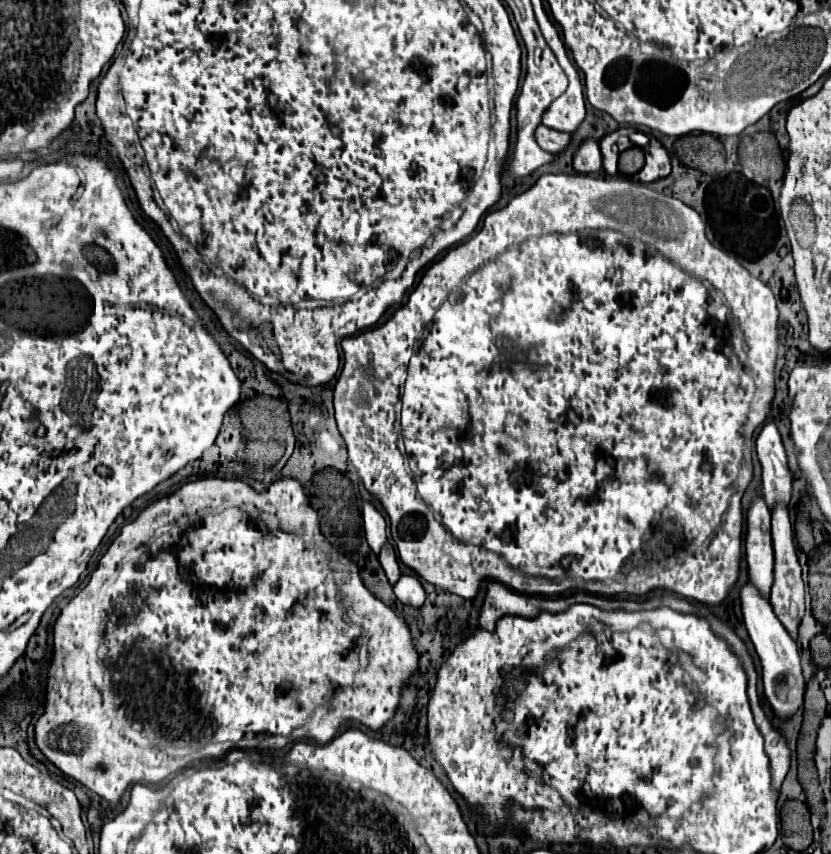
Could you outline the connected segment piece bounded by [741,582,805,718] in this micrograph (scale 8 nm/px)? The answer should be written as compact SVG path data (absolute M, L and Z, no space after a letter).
M747 582L741 586L741 610L743 610L747 632L755 644L755 650L761 660L765 696L767 696L769 704L773 706L773 710L777 712L777 716L787 718L797 712L797 708L803 702L803 692L805 692L805 678L801 674L797 644L789 636L789 632L783 628L783 624L779 622L777 614L773 612L771 602L755 588L753 582Z

